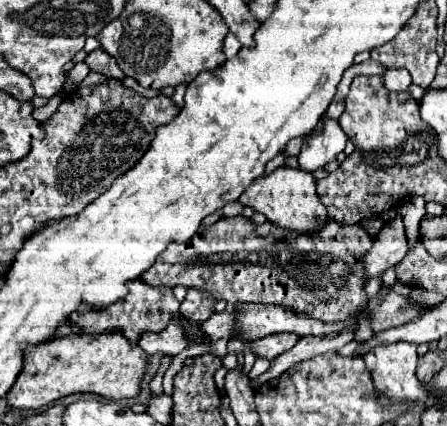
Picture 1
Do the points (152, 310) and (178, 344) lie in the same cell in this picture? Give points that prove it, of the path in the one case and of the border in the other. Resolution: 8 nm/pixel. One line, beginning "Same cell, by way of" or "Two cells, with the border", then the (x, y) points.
Two cells, with the border (138, 345), (144, 333), (162, 332), (171, 322), (171, 319), (175, 315), (179, 315)

